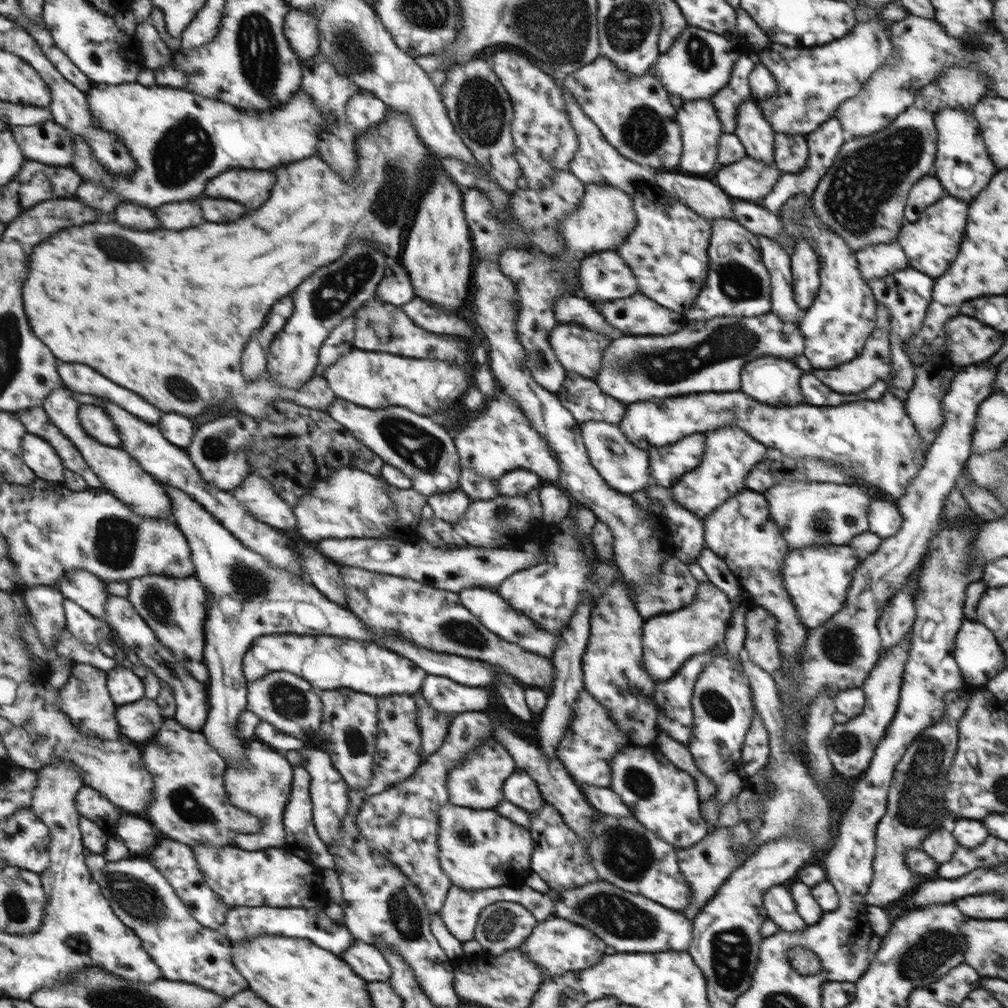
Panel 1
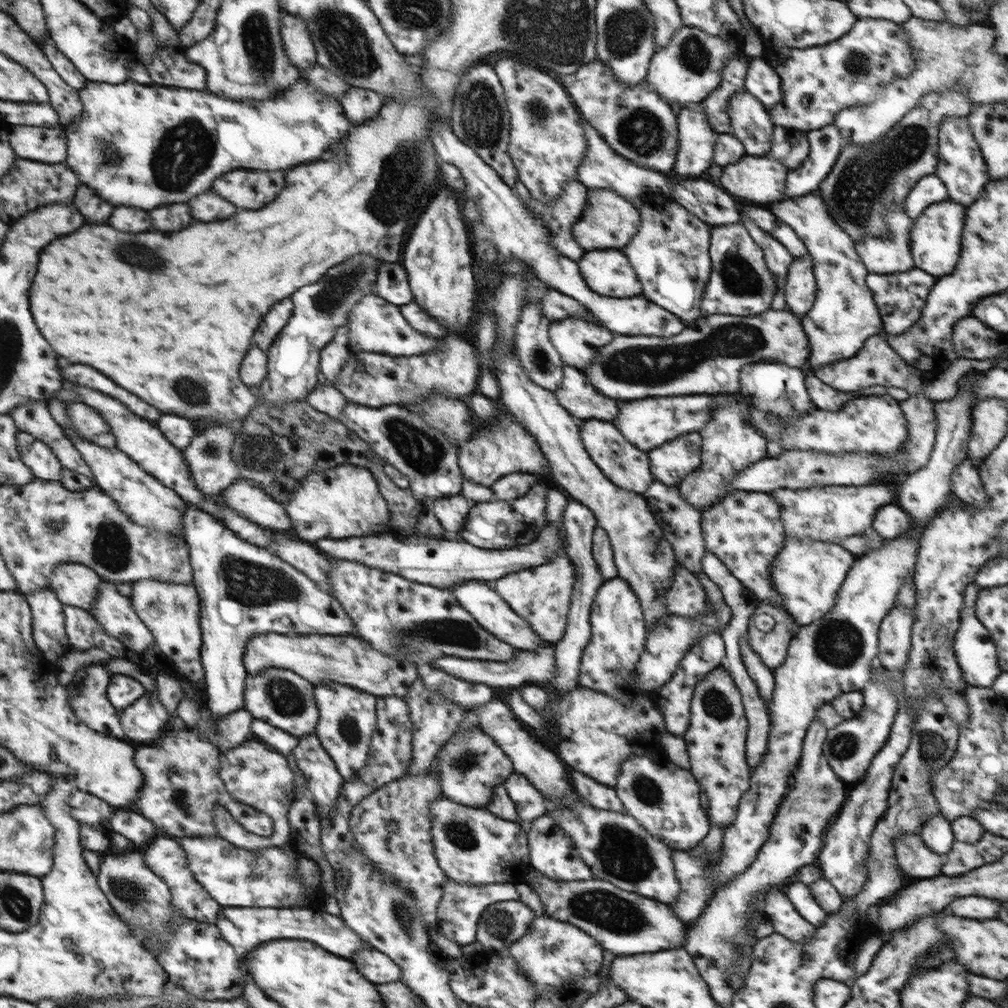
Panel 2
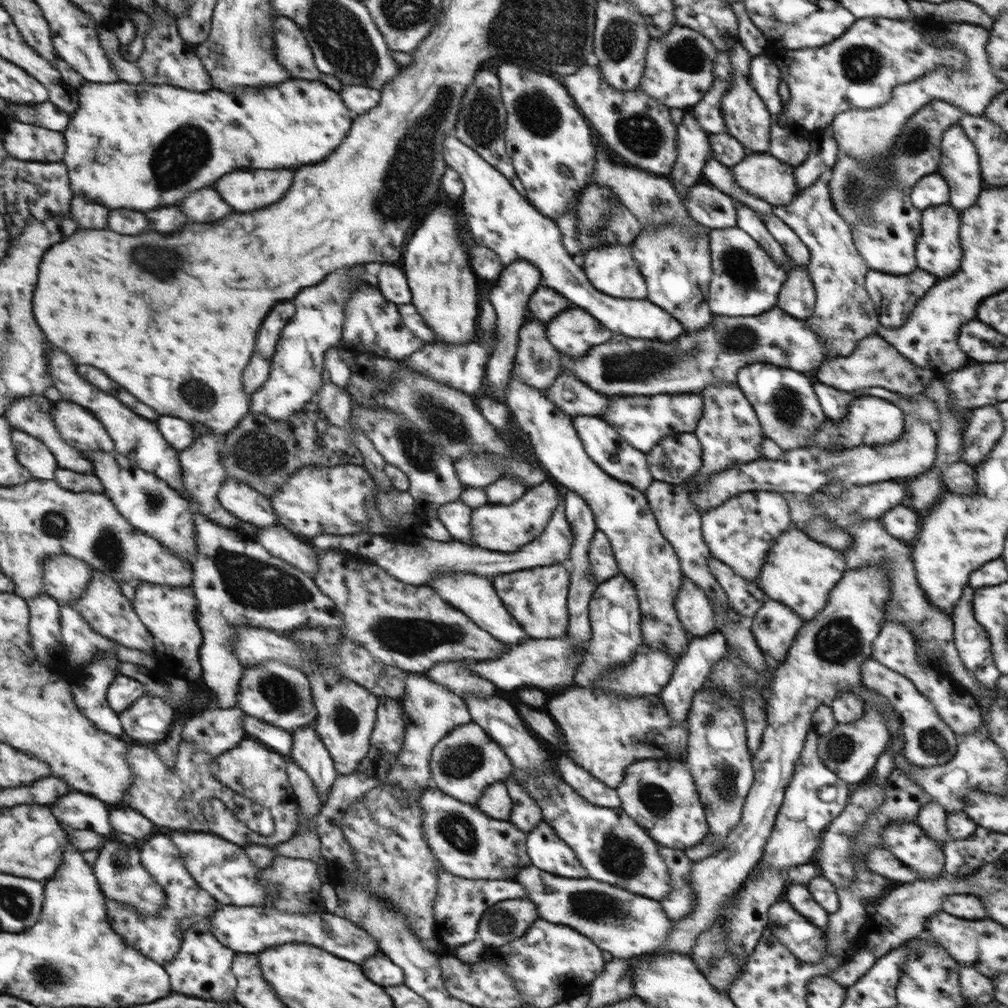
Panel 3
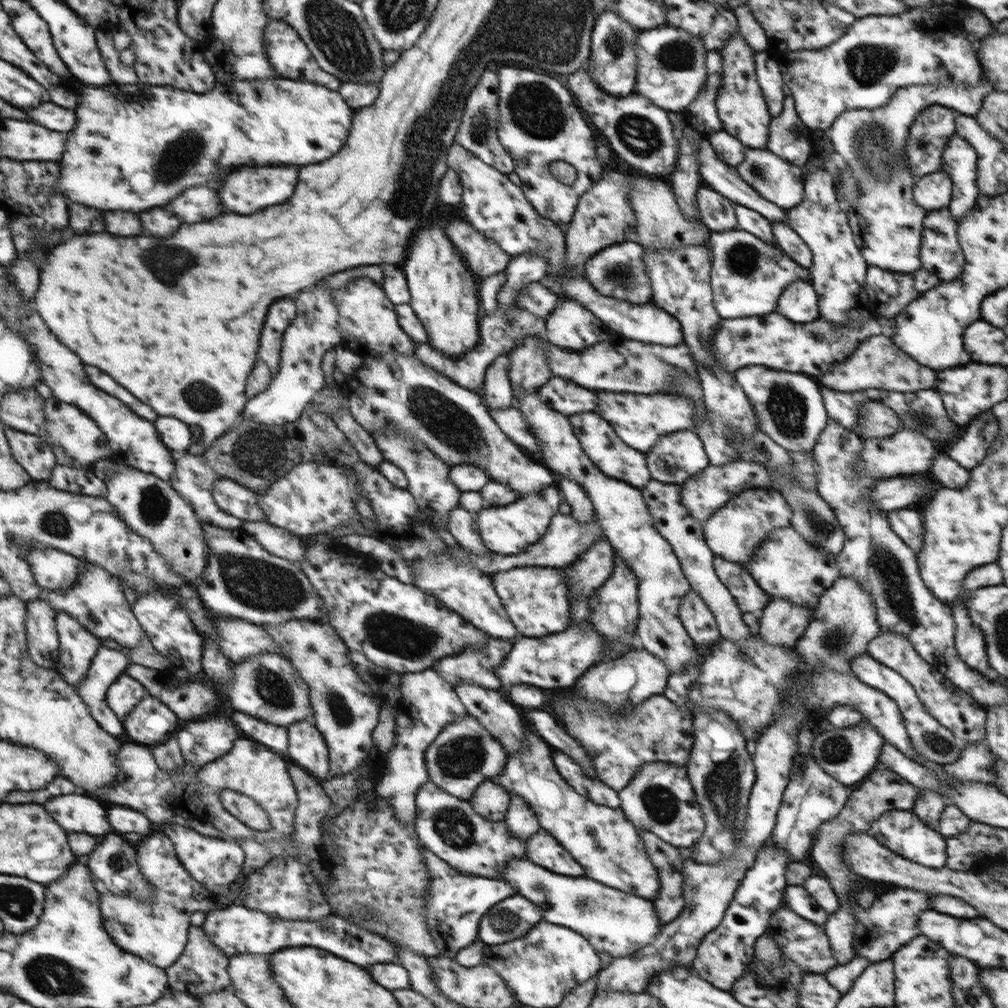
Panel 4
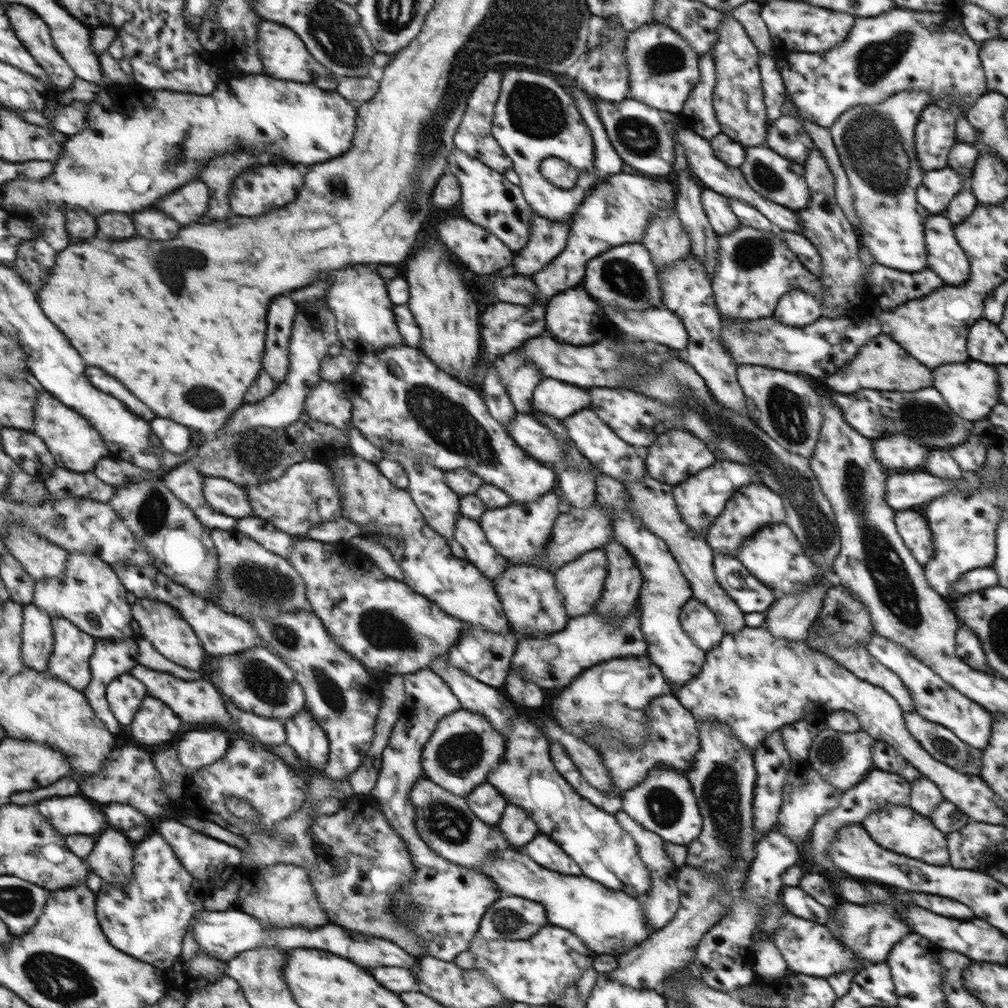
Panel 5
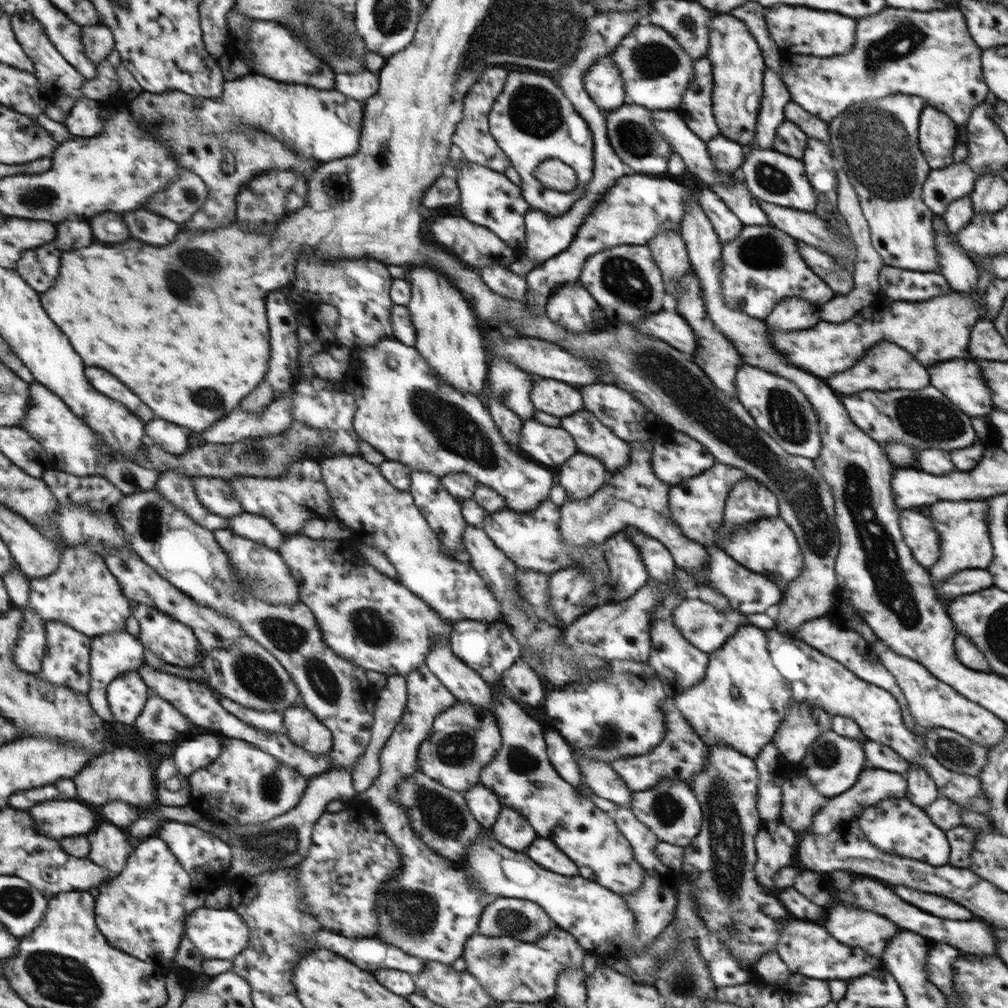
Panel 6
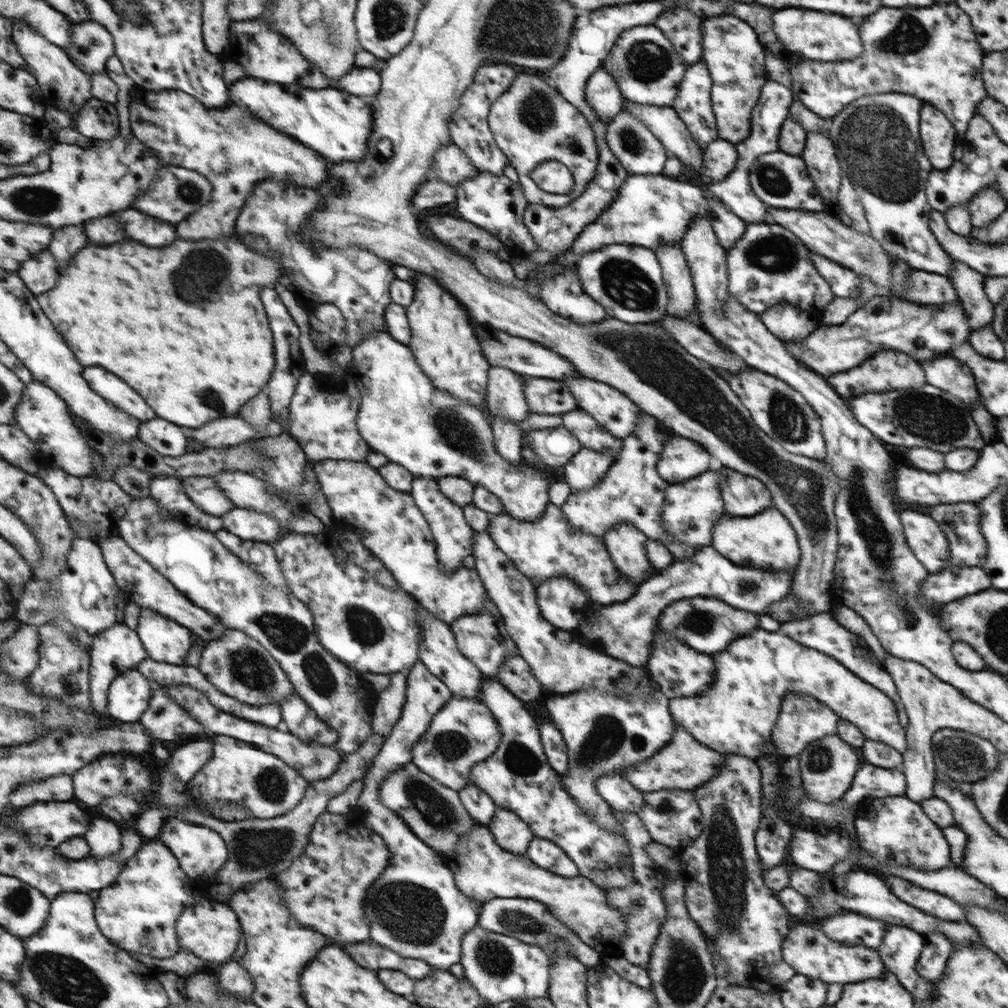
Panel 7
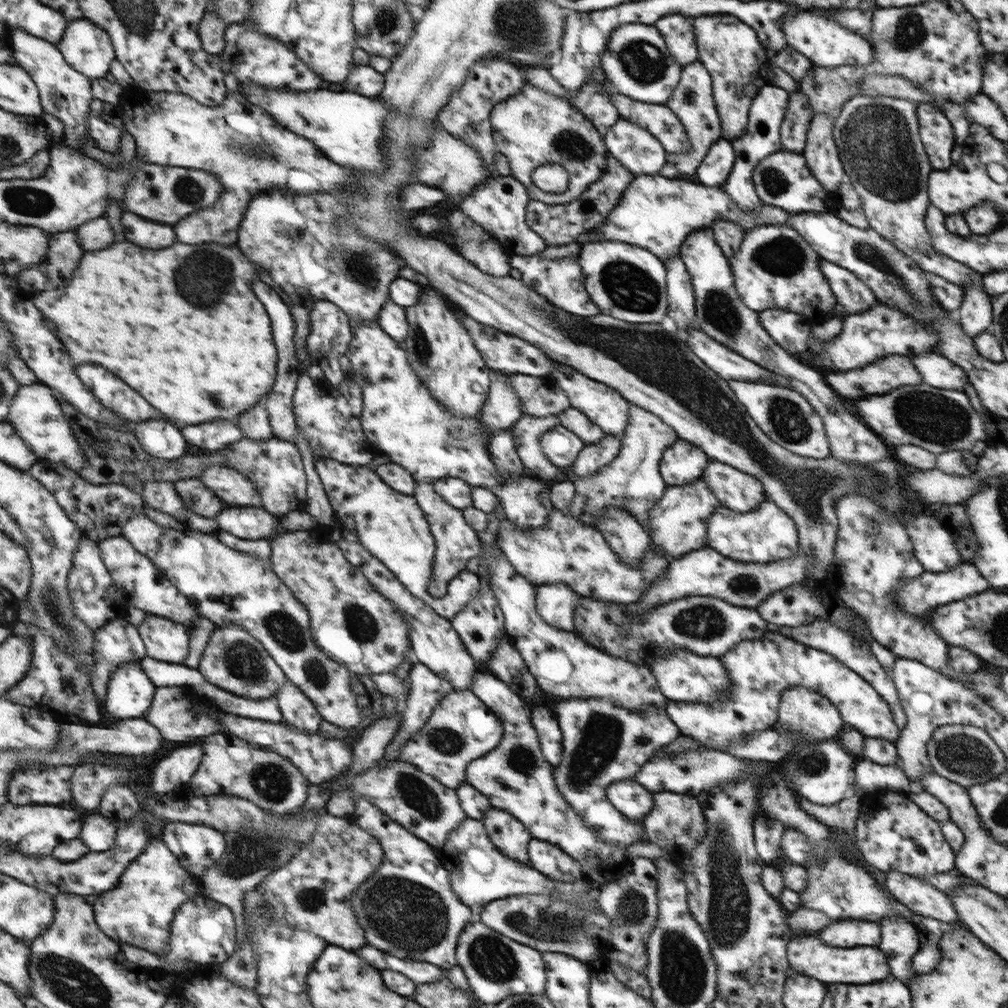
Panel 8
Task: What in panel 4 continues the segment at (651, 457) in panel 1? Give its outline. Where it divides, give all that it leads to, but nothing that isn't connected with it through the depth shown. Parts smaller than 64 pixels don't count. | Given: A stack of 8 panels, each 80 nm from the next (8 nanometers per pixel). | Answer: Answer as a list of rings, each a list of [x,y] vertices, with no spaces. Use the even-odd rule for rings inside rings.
[[[688,430],[659,437],[644,456],[650,478],[673,485],[680,485],[709,466],[701,439]]]

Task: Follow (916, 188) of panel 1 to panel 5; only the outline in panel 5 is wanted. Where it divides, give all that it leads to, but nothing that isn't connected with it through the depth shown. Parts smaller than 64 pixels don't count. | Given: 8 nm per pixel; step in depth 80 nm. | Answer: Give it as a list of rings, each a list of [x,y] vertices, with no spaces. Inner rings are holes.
[[[945,166],[926,170],[915,192],[917,199],[930,214],[943,213],[947,203],[961,190],[961,174]]]

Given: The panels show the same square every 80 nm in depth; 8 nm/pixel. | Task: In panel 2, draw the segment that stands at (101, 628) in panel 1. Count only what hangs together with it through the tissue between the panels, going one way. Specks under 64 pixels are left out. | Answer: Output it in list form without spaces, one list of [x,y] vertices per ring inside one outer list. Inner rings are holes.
[[[67,604],[66,633],[71,646],[78,650],[101,648],[115,659],[127,659],[133,664],[141,664],[143,659],[133,649],[127,648],[123,641],[106,633],[100,622],[84,608]]]

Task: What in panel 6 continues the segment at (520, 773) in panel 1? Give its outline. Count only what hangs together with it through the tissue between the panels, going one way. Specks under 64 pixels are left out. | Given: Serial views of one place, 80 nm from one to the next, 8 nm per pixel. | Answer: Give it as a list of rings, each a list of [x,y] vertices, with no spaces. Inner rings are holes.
[[[509,807],[500,809],[489,831],[497,842],[520,853],[529,848],[537,836],[534,827],[526,821],[526,818]]]

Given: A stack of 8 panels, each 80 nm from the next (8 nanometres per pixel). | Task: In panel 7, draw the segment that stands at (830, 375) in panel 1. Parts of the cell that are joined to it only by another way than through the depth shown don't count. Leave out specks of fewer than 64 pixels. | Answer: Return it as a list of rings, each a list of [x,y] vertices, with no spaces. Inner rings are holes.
[[[880,350],[873,356],[868,357],[867,362],[855,365],[855,370],[847,370],[845,374],[833,374],[827,378],[830,387],[835,386],[834,392],[839,396],[859,396],[865,392],[886,392],[897,389],[921,388],[926,385],[923,367],[918,360],[911,358],[908,354],[896,350]]]

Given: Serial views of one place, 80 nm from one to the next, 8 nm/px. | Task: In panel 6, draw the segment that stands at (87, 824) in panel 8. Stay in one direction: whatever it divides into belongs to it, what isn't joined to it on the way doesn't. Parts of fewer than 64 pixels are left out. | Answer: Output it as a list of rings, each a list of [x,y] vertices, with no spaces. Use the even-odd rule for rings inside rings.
[[[103,819],[97,828],[88,834],[88,839],[92,844],[88,856],[91,862],[107,868],[111,872],[110,879],[121,875],[129,864],[130,854],[135,849],[127,830]]]

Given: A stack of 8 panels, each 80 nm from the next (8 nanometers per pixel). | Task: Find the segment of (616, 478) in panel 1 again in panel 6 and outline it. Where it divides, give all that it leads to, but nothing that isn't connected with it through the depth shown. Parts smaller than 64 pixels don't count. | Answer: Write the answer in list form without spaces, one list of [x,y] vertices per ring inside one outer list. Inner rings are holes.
[[[582,409],[578,413],[569,414],[560,419],[559,427],[575,441],[577,452],[597,458],[607,473],[627,466],[631,452],[628,443],[601,425],[591,412]]]

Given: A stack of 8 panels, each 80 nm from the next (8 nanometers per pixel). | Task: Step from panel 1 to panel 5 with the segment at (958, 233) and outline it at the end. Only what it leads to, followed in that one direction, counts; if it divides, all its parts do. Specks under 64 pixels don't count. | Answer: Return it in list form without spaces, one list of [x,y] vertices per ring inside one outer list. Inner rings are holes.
[[[943,213],[926,218],[927,268],[949,286],[962,285],[970,276],[969,259],[958,245],[954,227]]]

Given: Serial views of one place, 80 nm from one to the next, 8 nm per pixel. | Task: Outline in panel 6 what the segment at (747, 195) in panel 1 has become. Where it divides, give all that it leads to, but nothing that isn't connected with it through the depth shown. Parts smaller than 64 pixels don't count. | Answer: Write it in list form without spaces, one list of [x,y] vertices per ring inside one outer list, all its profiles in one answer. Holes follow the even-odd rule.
[[[754,148],[745,155],[739,168],[742,172],[743,184],[754,198],[800,211],[812,212],[817,207],[818,200],[806,177],[802,159],[793,158],[773,149]]]

